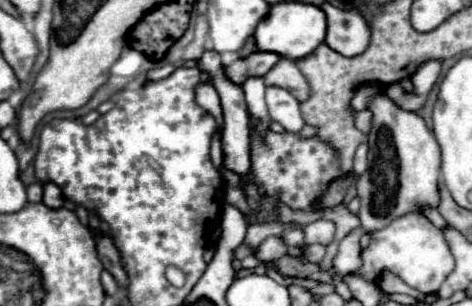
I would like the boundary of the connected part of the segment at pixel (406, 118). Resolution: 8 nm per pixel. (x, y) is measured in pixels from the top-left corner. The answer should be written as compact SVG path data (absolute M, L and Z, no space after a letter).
M389 96L373 98L373 126L369 134L369 168L357 178L357 196L361 198L359 220L365 232L375 232L391 220L439 206L439 168L441 152L425 120L415 112L399 108Z

